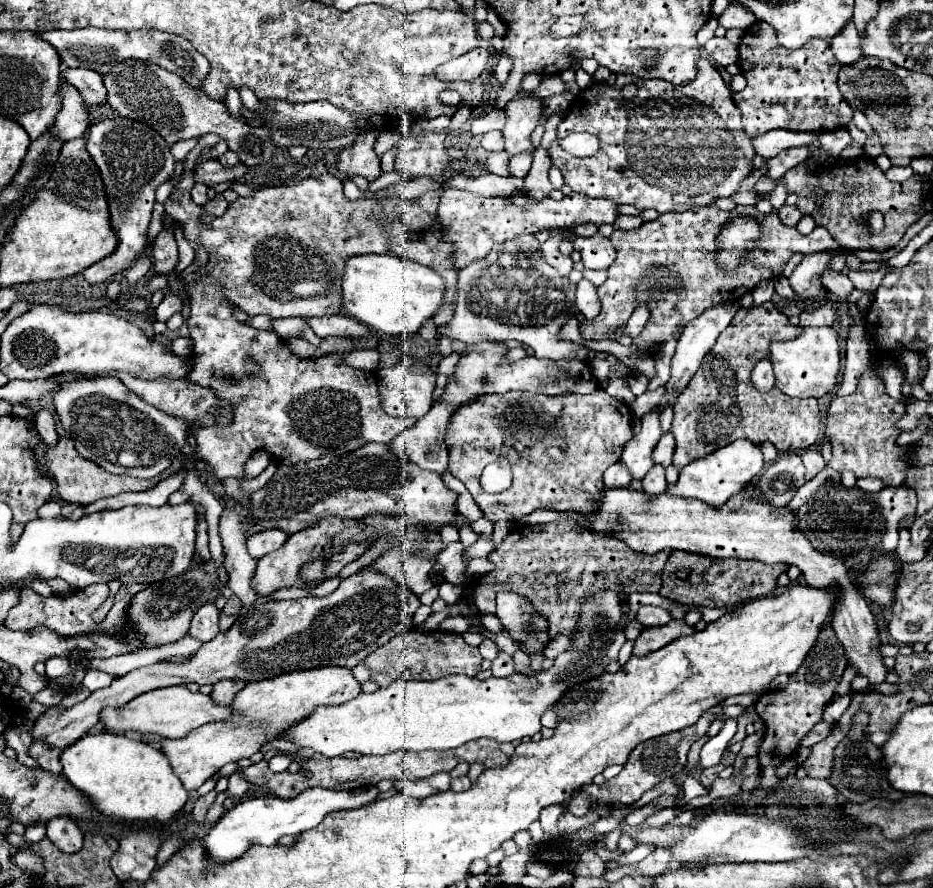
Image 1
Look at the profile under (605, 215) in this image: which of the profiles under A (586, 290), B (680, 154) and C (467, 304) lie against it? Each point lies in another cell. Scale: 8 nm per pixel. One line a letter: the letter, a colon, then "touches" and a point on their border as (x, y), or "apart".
A: apart
B: touches (597, 197)
C: touches (493, 248)

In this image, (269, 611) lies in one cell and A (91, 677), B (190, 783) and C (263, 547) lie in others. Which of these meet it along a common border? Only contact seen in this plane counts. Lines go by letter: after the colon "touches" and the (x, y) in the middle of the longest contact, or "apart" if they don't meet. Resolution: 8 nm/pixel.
A: touches (103, 687)
B: touches (299, 670)
C: apart

